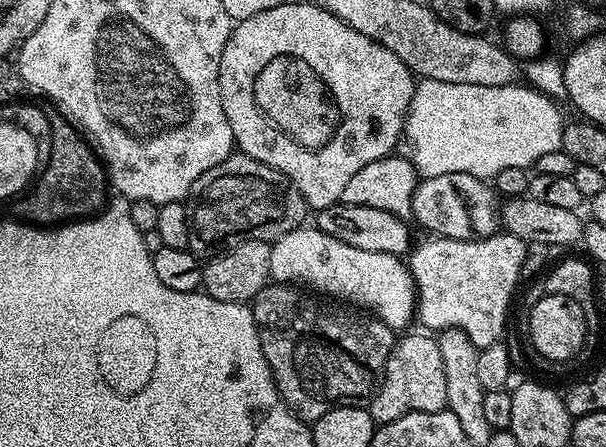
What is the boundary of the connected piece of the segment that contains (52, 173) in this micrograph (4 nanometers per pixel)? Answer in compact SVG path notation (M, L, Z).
M53 107L47 108L46 114L52 127L52 151L28 191L17 198L17 216L31 225L54 227L97 214L107 200L108 178L98 154L80 130Z

